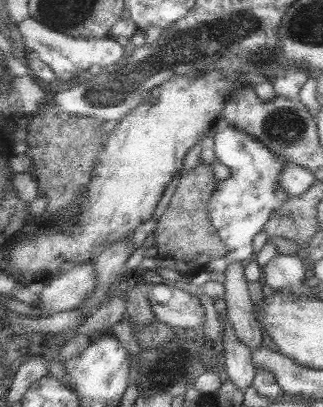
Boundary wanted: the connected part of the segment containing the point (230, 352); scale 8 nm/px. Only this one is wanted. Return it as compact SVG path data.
M228 317L224 320L224 334L220 341L220 347L226 359L225 371L230 380L237 388L245 391L253 386L256 371L253 365L253 351L243 344L235 335L232 324Z

